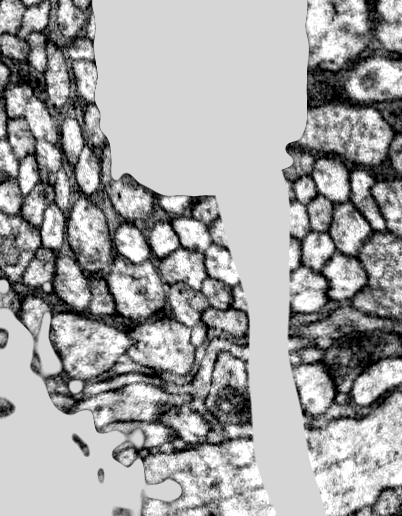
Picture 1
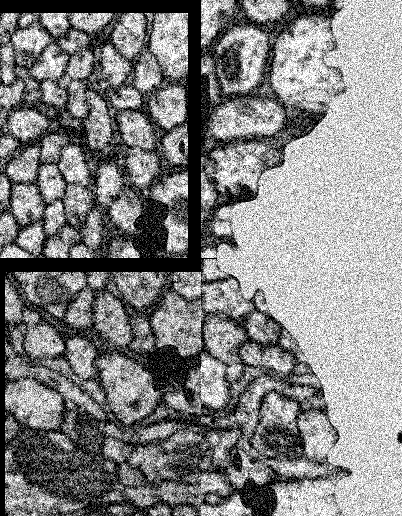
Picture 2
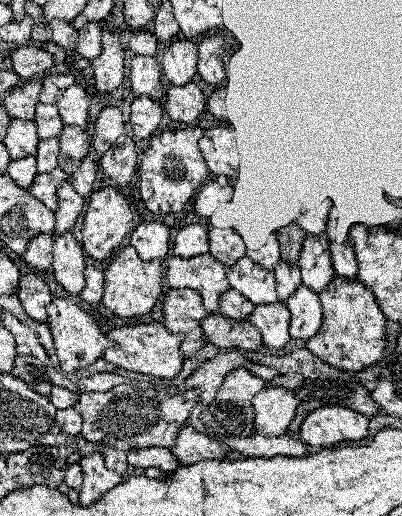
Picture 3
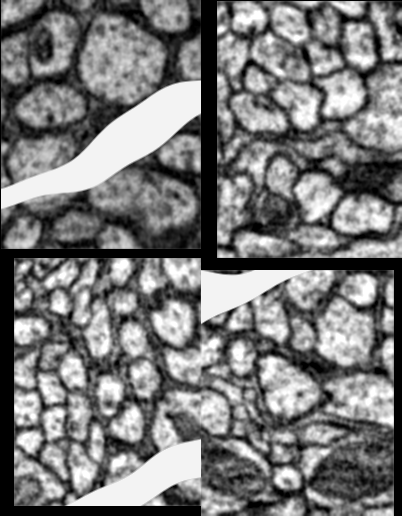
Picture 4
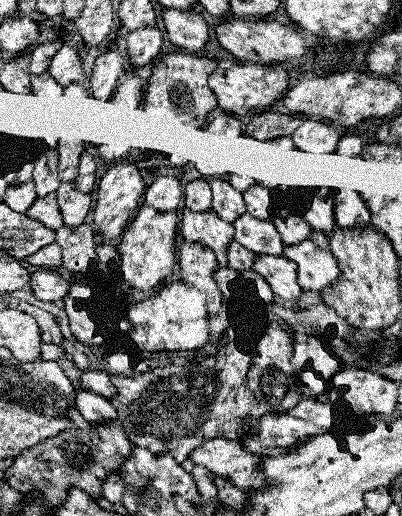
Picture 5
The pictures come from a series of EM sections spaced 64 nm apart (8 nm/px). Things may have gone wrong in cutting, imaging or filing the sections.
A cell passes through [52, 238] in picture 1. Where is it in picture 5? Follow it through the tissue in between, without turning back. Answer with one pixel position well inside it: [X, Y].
[77, 206]

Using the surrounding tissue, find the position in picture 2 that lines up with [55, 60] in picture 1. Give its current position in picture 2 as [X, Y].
[97, 110]

